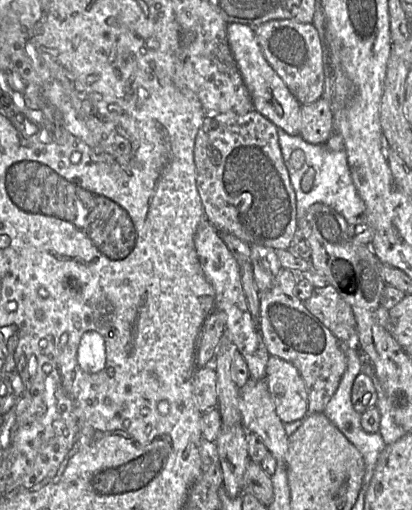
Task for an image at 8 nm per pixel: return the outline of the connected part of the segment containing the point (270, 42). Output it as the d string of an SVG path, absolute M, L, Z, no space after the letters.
M293 19L271 20L253 29L265 59L299 103L303 106L322 98L327 75L323 32L312 23L301 23Z

